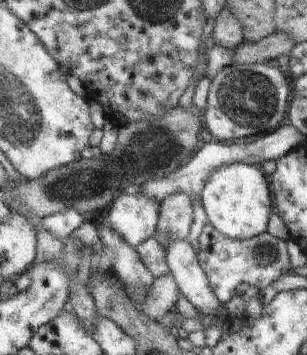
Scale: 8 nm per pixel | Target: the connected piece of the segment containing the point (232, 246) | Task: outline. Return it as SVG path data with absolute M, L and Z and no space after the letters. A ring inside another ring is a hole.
M207 223L199 235L197 259L200 268L202 268L209 280L209 285L212 287L214 294L218 297L218 300L221 303L226 304L226 302L235 295L236 288L238 288L239 284L246 283L256 287L258 290L273 285L274 282L282 276L280 271L286 272L288 270L287 250L288 244L286 241L270 236L270 233L267 231L264 231L258 236L253 236L252 238L233 239L222 234L219 230L216 230L210 223Z

